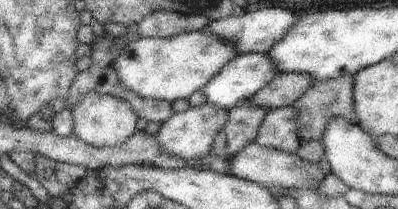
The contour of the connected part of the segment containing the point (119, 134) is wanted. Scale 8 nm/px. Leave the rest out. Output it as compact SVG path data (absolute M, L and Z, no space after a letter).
M95 91L89 92L86 96L83 96L81 101L78 101L72 107L73 115L73 131L74 134L85 143L89 145L106 148L123 144L125 140L128 140L138 129L137 120L139 115L136 110L132 108L128 101L123 98L115 97L107 94L100 94Z

